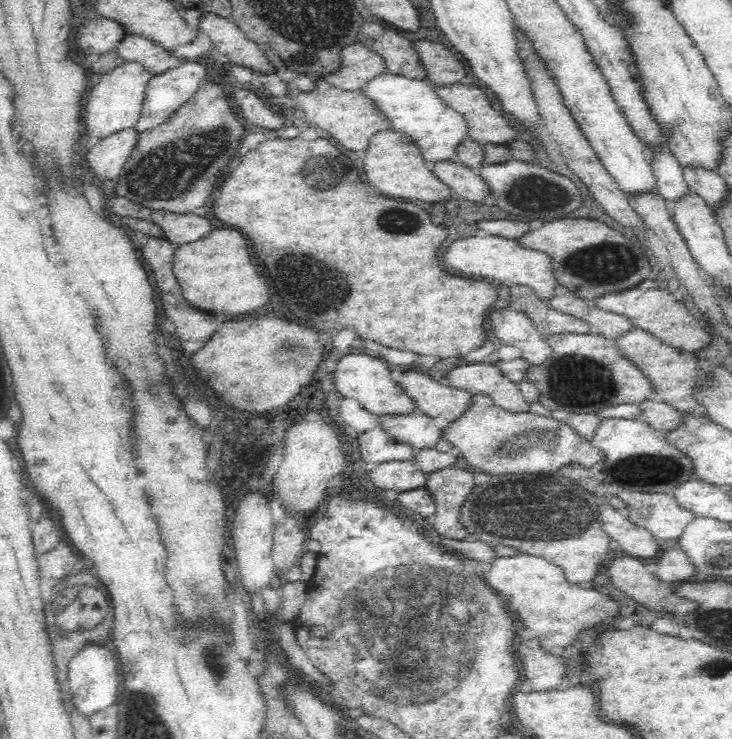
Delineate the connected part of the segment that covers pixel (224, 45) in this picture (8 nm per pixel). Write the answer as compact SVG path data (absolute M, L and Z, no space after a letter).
M204 13L200 28L210 36L213 52L228 63L247 66L256 75L276 73L264 48L250 40L232 19Z

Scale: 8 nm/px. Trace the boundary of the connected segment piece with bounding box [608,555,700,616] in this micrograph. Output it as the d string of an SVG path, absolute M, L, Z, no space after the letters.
M619 556L614 559L610 559L609 565L609 578L616 588L627 593L634 598L636 602L642 603L647 607L660 610L664 610L686 616L689 612L697 612L700 608L700 603L689 599L688 597L682 597L676 592L677 584L666 582L658 575L656 570L652 567L651 563L645 559L641 559L637 556Z

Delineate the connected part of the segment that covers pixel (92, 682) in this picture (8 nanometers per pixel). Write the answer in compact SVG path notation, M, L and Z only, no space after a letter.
M91 645L82 648L76 656L72 657L69 664L70 690L76 707L80 708L87 716L116 703L121 693L120 669L116 664L114 654L102 646Z

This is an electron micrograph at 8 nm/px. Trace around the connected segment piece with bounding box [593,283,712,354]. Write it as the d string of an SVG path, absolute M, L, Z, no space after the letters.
M667 283L648 290L634 287L607 294L607 296L593 301L593 303L596 307L607 312L614 312L632 319L635 327L652 332L660 339L670 341L672 345L676 345L676 347L690 354L708 346L712 342L712 336L704 326L696 321L696 316L686 308L686 304L682 302L682 296L677 297L677 294L674 293L675 289L676 287L671 287Z

